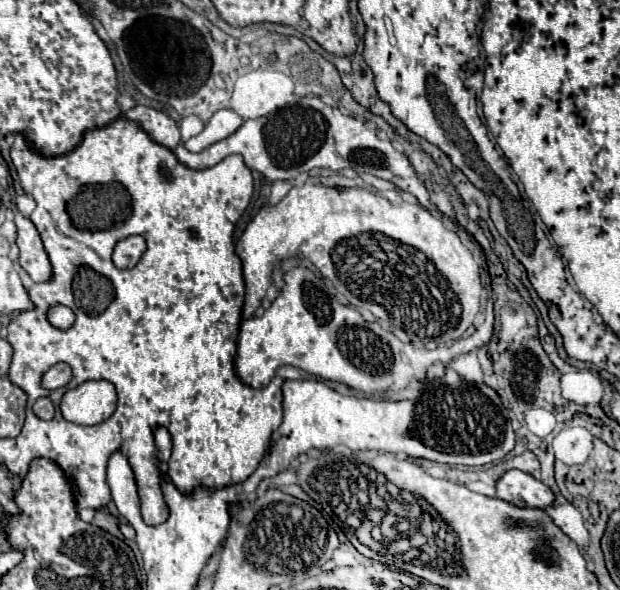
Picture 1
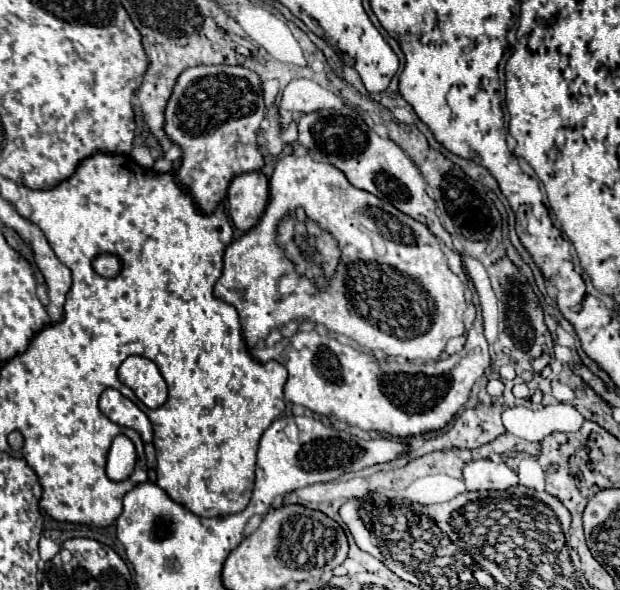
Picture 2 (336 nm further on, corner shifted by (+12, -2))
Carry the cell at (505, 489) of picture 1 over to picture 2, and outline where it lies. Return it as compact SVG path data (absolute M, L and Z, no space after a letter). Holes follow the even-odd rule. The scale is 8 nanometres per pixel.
M472 460L462 468L468 490L506 490L518 484L518 476L504 462Z

